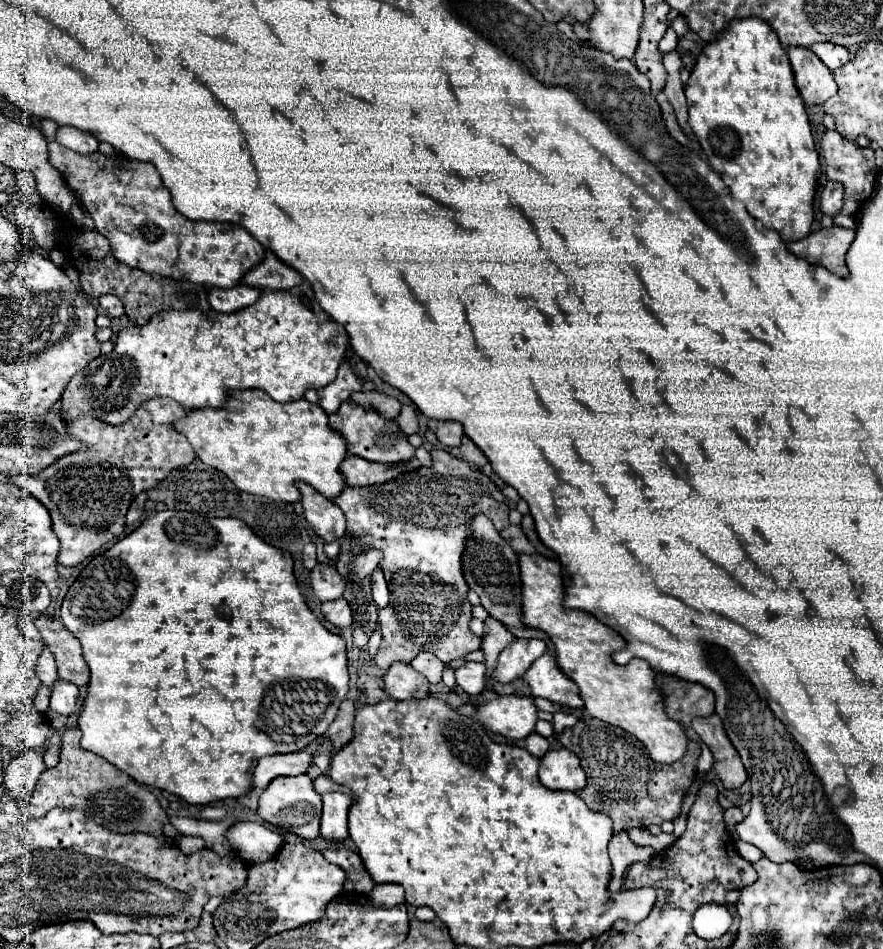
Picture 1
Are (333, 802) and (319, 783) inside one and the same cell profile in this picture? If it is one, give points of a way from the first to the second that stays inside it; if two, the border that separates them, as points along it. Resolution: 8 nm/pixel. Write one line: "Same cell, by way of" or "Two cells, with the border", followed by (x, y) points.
Two cells, with the border (321, 796), (323, 796), (323, 794), (328, 794), (329, 792), (342, 792), (343, 794), (348, 794), (348, 796), (351, 796), (353, 801)

